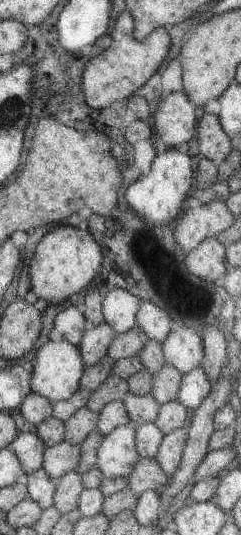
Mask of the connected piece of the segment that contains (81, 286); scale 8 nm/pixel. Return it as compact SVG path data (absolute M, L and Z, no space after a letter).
M70 225L55 226L46 232L34 248L28 264L30 289L36 298L42 298L48 305L67 303L68 296L88 288L100 270L100 248L84 229Z

